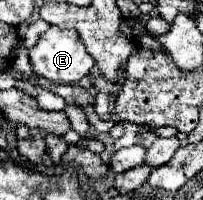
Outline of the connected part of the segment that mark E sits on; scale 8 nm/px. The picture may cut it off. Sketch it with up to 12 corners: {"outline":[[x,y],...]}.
{"outline":[[55,26],[29,58],[39,76],[79,82],[93,58],[79,32]]}

